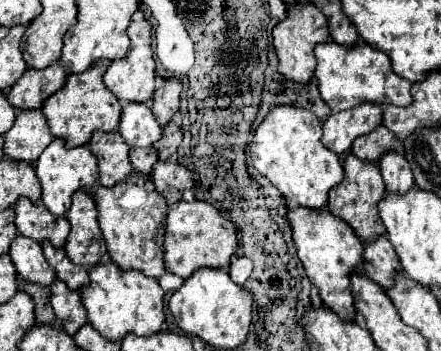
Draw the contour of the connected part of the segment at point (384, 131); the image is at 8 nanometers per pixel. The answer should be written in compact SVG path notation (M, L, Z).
M379 127L363 137L357 137L353 147L351 147L351 153L363 161L371 161L371 163L377 163L385 153L389 151L395 151L395 153L401 153L405 155L405 149L403 149L403 141L399 141L395 137L395 133L391 133L387 127Z

